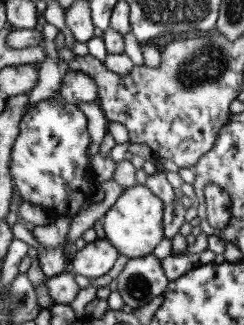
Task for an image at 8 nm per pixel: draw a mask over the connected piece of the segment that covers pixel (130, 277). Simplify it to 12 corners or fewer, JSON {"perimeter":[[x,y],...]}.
{"perimeter":[[152,253],[129,258],[115,281],[143,309],[169,283]]}

